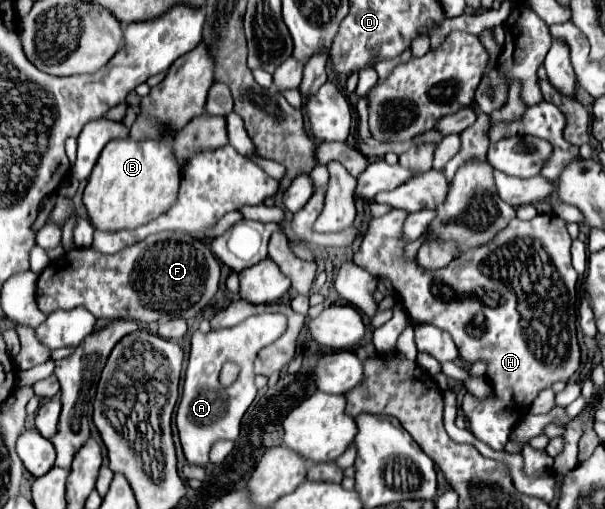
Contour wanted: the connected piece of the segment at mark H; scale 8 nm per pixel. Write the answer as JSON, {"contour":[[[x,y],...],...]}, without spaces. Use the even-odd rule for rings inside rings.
{"contour":[[[391,209],[381,217],[373,217],[353,261],[375,277],[385,275],[391,279],[411,321],[431,323],[447,331],[465,361],[473,363],[477,359],[485,359],[489,363],[487,381],[493,387],[493,395],[485,401],[477,401],[467,393],[463,399],[463,413],[469,421],[471,433],[491,449],[499,451],[509,441],[513,427],[529,411],[535,395],[541,389],[551,387],[555,381],[567,381],[579,367],[579,345],[575,335],[577,273],[571,265],[571,237],[567,233],[567,221],[557,215],[537,215],[531,221],[511,221],[495,239],[467,251],[465,259],[457,259],[437,271],[423,271],[415,261],[409,263],[403,259],[405,243],[401,241],[401,225],[405,217],[407,211],[401,209]],[[549,259],[553,259],[553,267],[557,267],[557,275],[561,275],[561,283],[565,283],[565,295],[569,295],[569,303],[565,303],[565,307],[549,307]]]}

